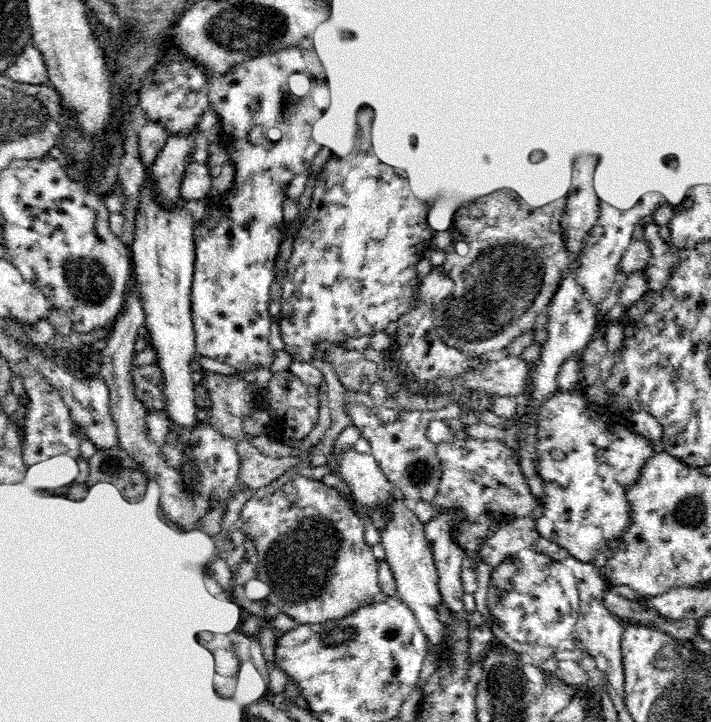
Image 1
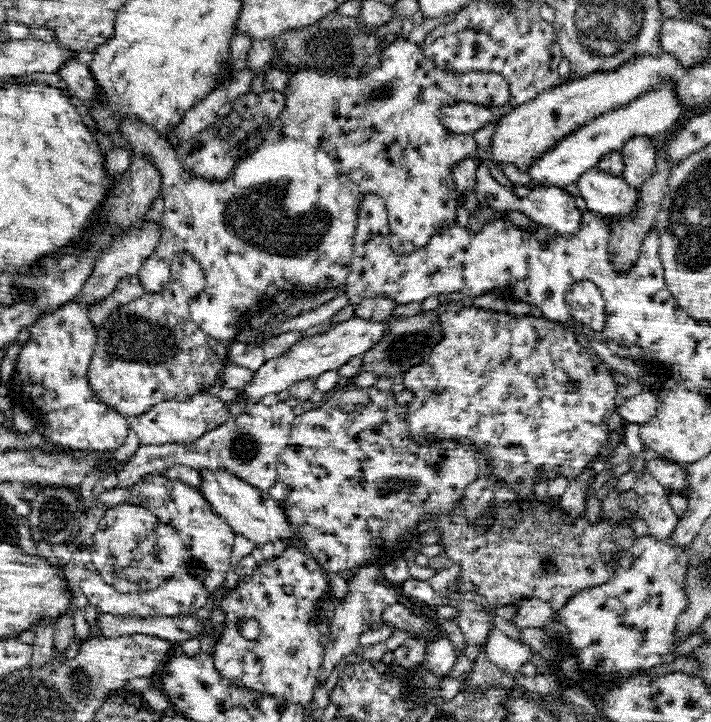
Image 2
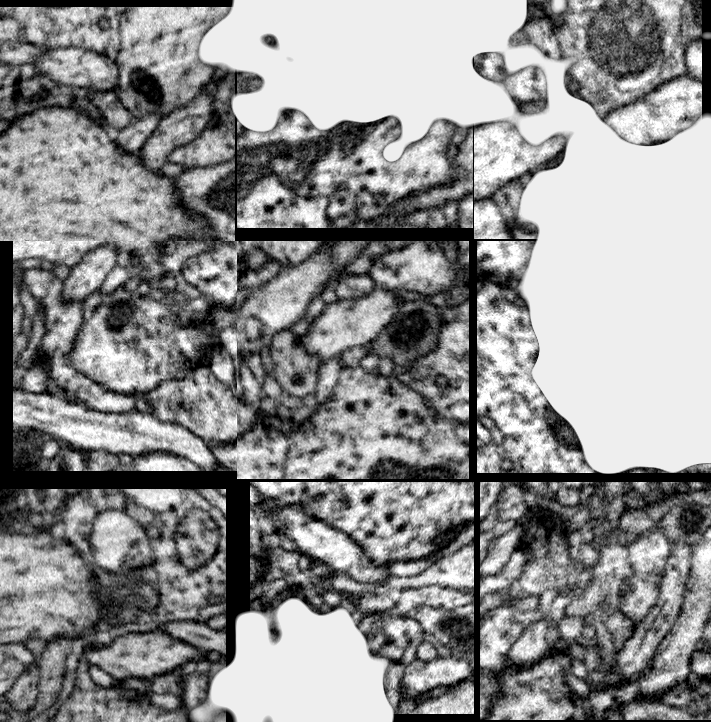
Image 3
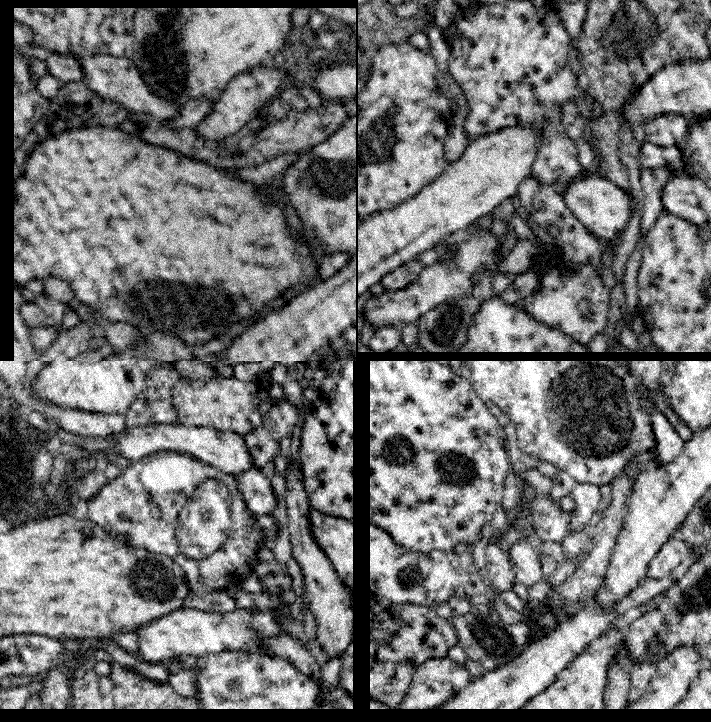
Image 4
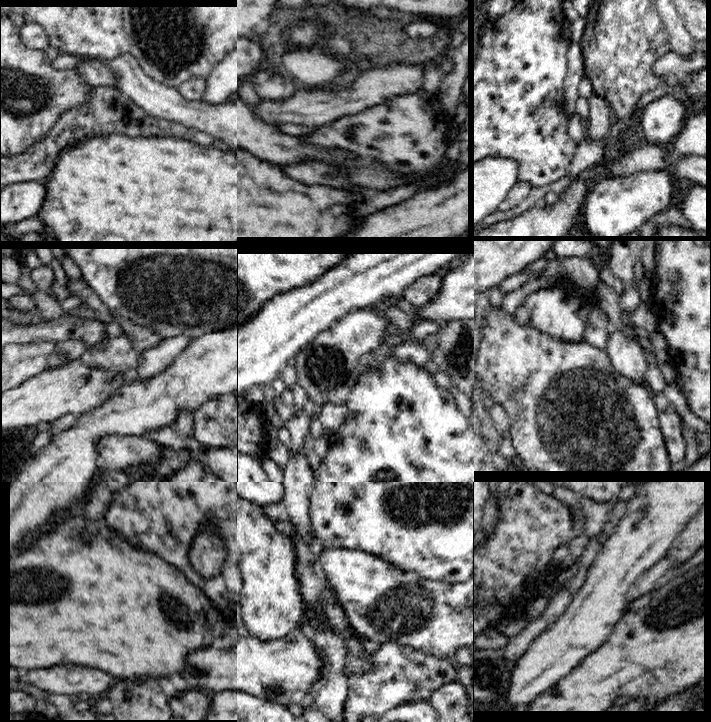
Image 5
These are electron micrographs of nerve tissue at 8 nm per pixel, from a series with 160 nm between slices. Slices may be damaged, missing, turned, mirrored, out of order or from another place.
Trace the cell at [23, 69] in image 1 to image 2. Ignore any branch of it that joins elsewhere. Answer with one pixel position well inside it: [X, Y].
[691, 44]

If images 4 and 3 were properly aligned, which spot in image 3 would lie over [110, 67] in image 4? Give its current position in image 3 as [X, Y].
[101, 63]

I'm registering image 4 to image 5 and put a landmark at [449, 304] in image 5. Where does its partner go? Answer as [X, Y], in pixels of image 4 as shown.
[446, 290]

